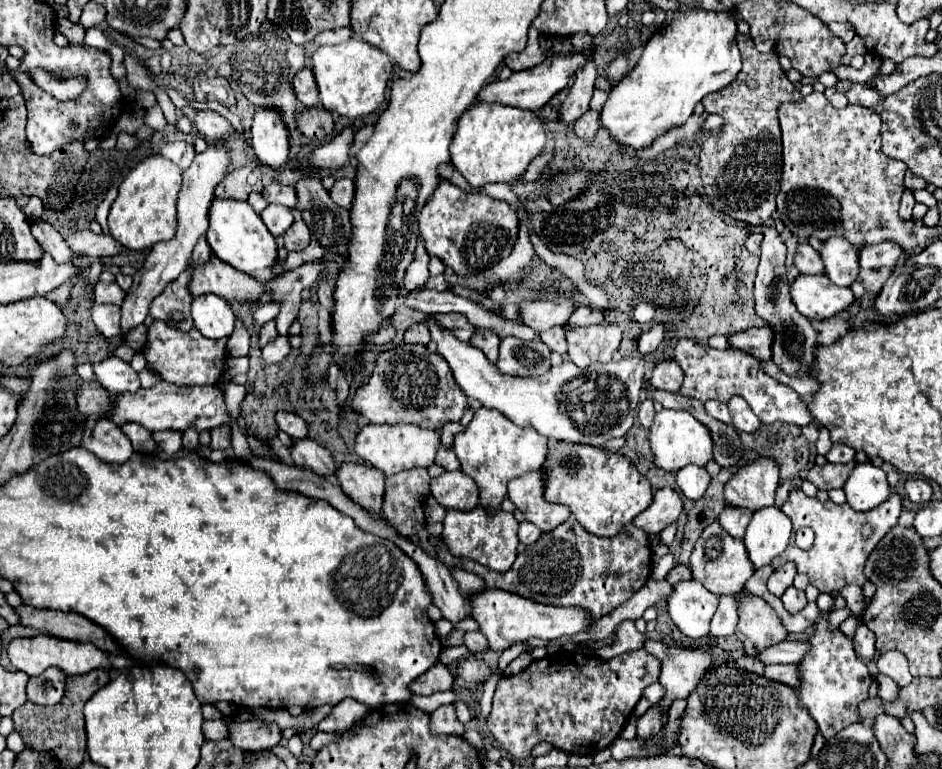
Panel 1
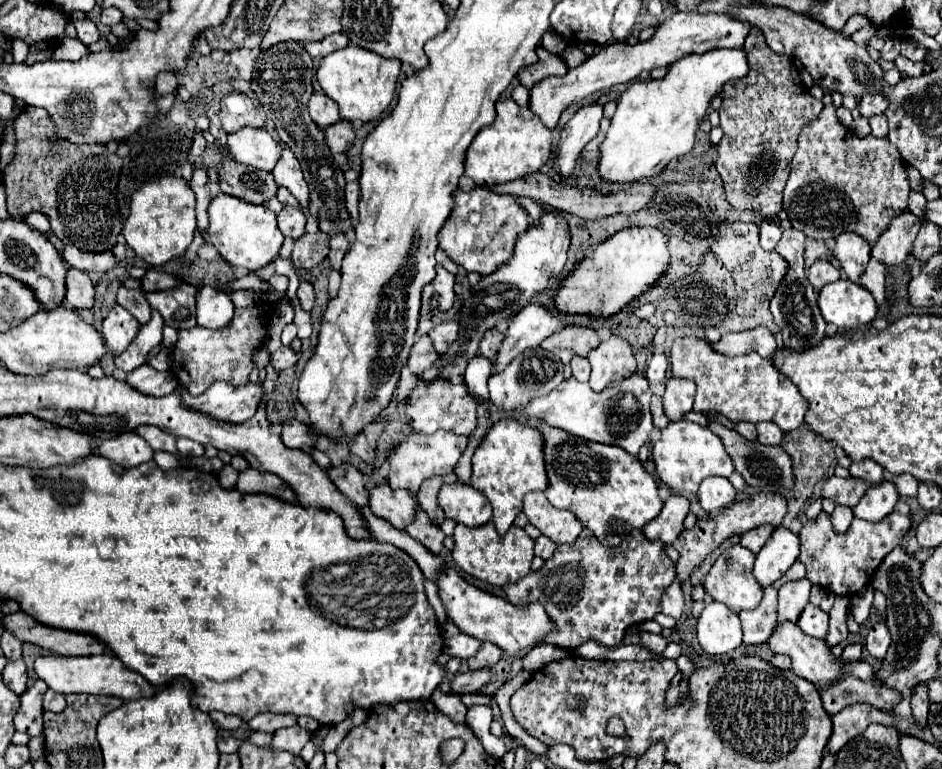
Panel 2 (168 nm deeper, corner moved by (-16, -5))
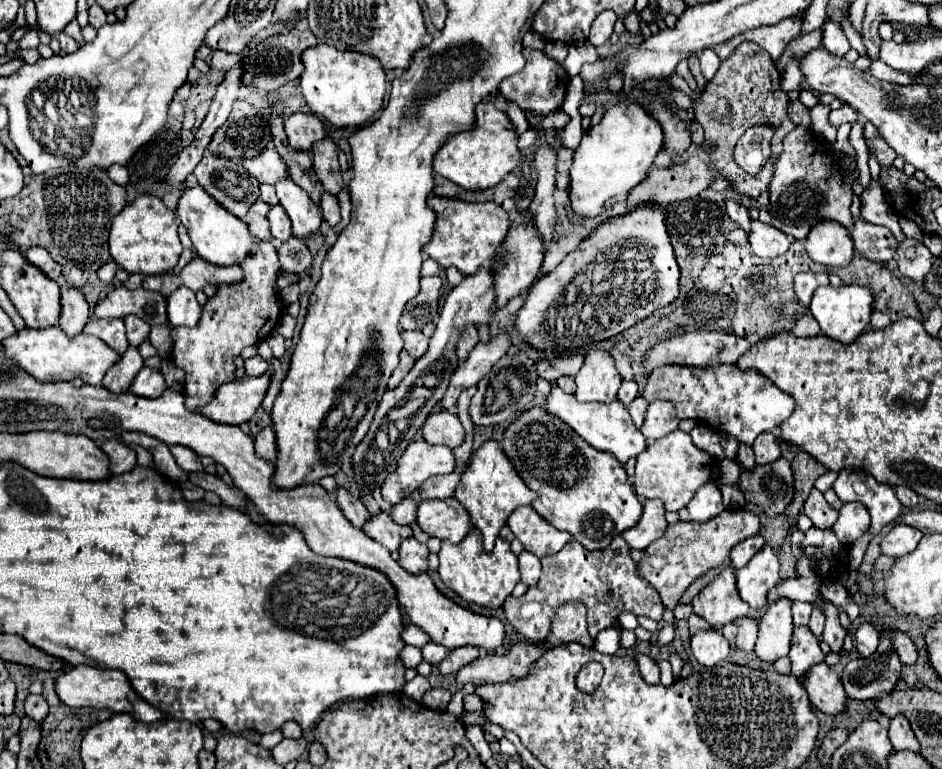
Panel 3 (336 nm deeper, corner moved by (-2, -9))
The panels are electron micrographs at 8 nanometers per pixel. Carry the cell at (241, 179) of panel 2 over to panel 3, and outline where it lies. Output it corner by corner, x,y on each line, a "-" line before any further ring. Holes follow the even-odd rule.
210,151
194,169
194,177
224,209
242,219
258,199
258,181
244,169
238,159
216,157

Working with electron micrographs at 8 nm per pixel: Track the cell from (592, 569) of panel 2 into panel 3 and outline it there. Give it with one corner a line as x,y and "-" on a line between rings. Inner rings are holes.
616,535
612,543
600,551
588,551
576,539
572,539
560,553
542,557
540,561
542,575
538,585
530,587
520,599
512,597
504,603
504,613
512,627
532,643
540,643
546,639
554,609
568,601
582,601
588,607
588,631
592,637
610,627
624,609
634,609
634,615
662,621
664,605
660,601
660,595
644,579
638,579
636,563
630,557
630,547
620,535

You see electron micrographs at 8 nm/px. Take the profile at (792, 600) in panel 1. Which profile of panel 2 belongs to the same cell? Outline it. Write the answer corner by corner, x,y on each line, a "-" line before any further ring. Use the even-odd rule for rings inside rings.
808,603
798,619
798,627
818,639
824,639
826,631
828,631
828,613
824,613
820,607

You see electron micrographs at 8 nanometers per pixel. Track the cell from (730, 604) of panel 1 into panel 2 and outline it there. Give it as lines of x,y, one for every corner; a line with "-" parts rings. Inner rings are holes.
766,587
764,597
756,609
738,613
744,631
744,643
758,645
766,643
772,627
776,627
776,589

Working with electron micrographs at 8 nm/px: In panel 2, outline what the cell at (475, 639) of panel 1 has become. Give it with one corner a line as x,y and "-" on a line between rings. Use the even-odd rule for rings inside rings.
470,635
448,637
444,643
444,651
450,653
452,657
460,657
460,659
468,659
468,657
476,655
476,651
480,651
480,647
482,647
482,643

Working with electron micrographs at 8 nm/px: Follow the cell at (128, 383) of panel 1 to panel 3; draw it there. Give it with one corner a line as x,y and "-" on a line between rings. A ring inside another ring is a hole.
144,367
144,369
136,375
130,391
132,391
134,395
154,399
154,397
160,397
160,395
166,391
166,381
164,381
164,377
162,377
160,371

